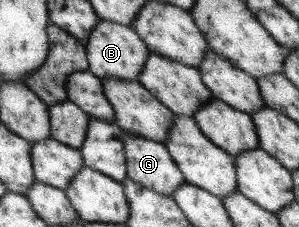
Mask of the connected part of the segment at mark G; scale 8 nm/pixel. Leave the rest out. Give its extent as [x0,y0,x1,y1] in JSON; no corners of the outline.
[120,133,185,197]

